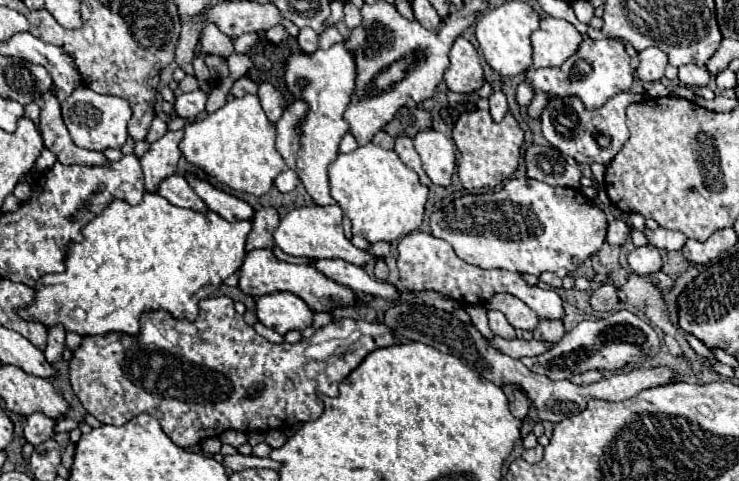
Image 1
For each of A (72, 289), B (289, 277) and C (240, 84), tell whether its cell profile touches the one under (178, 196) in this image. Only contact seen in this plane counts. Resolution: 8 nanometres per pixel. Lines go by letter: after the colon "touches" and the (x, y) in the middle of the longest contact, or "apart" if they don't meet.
A: touches (179, 206)
B: apart
C: apart

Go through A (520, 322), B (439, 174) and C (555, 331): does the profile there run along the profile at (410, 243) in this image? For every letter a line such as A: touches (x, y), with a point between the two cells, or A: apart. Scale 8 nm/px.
A: touches (517, 298)
B: apart
C: touches (550, 319)

